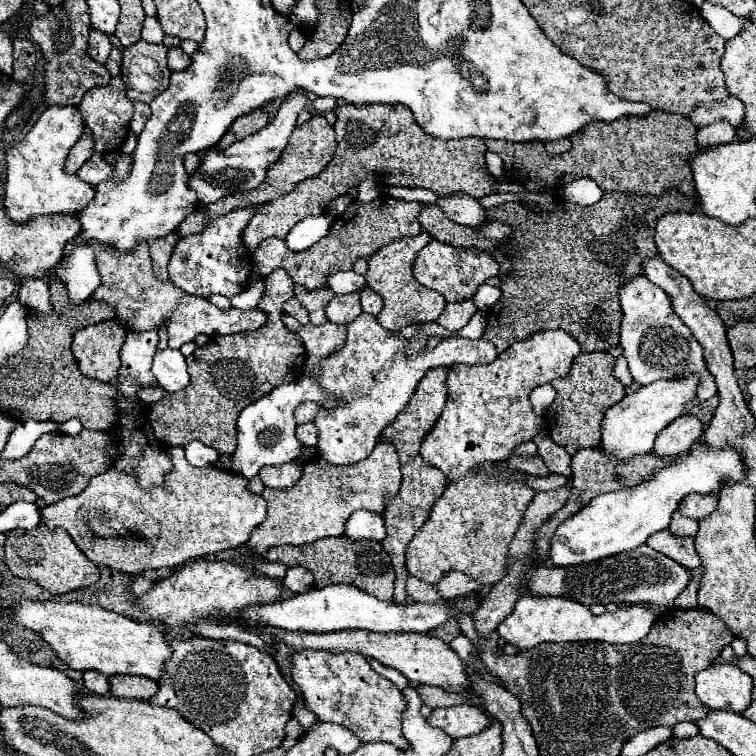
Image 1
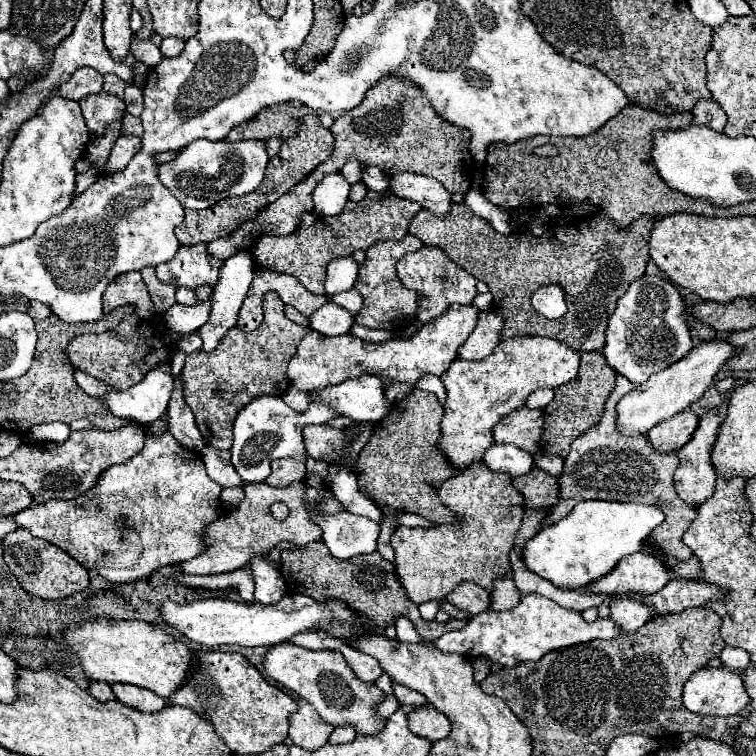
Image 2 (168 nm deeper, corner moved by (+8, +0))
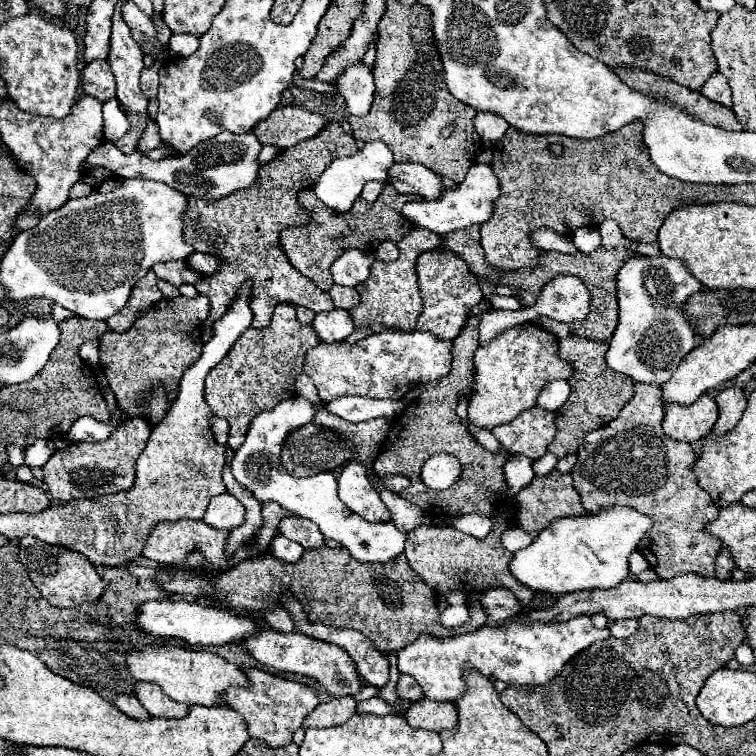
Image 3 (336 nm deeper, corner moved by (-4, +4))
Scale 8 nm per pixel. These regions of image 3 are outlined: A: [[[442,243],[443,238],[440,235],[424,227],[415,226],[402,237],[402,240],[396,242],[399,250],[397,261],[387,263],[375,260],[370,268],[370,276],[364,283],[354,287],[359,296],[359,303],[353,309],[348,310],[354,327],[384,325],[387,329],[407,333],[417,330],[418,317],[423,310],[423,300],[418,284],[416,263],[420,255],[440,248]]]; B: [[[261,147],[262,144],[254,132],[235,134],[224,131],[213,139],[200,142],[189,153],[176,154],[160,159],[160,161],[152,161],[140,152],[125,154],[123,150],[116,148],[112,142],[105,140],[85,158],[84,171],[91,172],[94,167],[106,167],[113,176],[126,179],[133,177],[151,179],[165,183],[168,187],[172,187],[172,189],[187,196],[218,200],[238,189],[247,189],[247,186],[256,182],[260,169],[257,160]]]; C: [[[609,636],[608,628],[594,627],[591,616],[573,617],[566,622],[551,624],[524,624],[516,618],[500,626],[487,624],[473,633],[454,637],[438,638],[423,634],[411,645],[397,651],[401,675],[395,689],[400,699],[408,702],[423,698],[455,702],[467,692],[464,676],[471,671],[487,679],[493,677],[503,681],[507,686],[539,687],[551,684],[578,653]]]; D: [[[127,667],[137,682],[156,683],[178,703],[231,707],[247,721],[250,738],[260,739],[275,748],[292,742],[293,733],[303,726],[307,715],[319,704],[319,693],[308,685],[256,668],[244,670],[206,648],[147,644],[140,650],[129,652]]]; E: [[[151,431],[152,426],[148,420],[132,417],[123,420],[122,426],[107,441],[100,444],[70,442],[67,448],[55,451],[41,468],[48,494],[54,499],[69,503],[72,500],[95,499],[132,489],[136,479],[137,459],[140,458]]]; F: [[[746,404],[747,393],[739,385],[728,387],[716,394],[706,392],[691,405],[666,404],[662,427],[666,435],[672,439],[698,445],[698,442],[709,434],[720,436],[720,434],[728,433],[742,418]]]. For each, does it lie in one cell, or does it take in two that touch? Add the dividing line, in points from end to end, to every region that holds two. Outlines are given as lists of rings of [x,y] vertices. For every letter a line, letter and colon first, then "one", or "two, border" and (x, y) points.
A: one
B: one
C: two, border (401, 674), (406, 673), (410, 675), (417, 682), (425, 697)
D: two, border (245, 670), (244, 673), (250, 684), (246, 687), (230, 686), (222, 694), (225, 705)
E: one
F: two, border (714, 394), (718, 416), (713, 424), (711, 433)

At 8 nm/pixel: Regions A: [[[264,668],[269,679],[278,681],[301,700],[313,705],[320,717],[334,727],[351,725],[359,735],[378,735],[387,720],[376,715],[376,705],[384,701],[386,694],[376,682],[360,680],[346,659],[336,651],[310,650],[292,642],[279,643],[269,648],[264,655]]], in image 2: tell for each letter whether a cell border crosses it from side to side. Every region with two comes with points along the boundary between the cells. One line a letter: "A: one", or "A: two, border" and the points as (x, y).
A: one

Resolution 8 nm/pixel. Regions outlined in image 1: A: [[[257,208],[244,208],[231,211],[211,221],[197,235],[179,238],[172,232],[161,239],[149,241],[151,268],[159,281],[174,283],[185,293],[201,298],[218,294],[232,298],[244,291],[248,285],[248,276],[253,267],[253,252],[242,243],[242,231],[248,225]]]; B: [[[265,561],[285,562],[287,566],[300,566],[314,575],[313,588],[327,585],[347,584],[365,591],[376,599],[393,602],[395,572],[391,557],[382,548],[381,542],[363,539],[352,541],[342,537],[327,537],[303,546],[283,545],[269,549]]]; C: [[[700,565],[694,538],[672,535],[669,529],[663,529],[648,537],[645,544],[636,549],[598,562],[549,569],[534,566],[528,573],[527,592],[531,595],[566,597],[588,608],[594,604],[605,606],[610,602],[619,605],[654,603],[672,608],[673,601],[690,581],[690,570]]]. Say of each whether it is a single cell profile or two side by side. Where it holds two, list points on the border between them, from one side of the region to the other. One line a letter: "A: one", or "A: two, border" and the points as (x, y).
A: two, border (178, 237), (166, 266), (169, 279)
B: one
C: two, border (645, 544), (667, 556), (689, 570)

